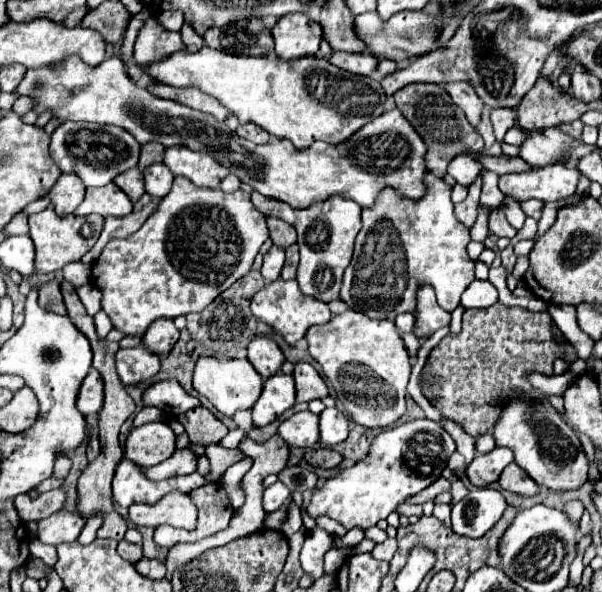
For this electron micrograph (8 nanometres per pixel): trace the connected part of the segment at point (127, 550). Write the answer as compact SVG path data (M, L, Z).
M119 541L119 545L117 545L117 553L119 553L123 559L131 561L131 563L137 563L137 561L143 557L143 553L141 553L141 545L127 543L127 541Z

